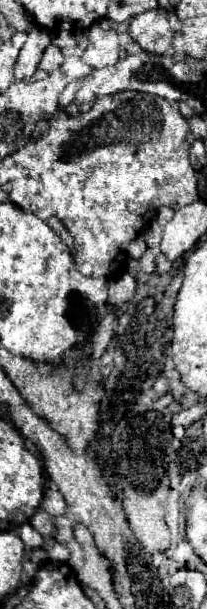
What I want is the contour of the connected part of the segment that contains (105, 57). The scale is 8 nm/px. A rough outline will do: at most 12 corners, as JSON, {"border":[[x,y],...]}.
{"border":[[89,28],[89,46],[79,58],[91,68],[119,62],[113,30]]}

